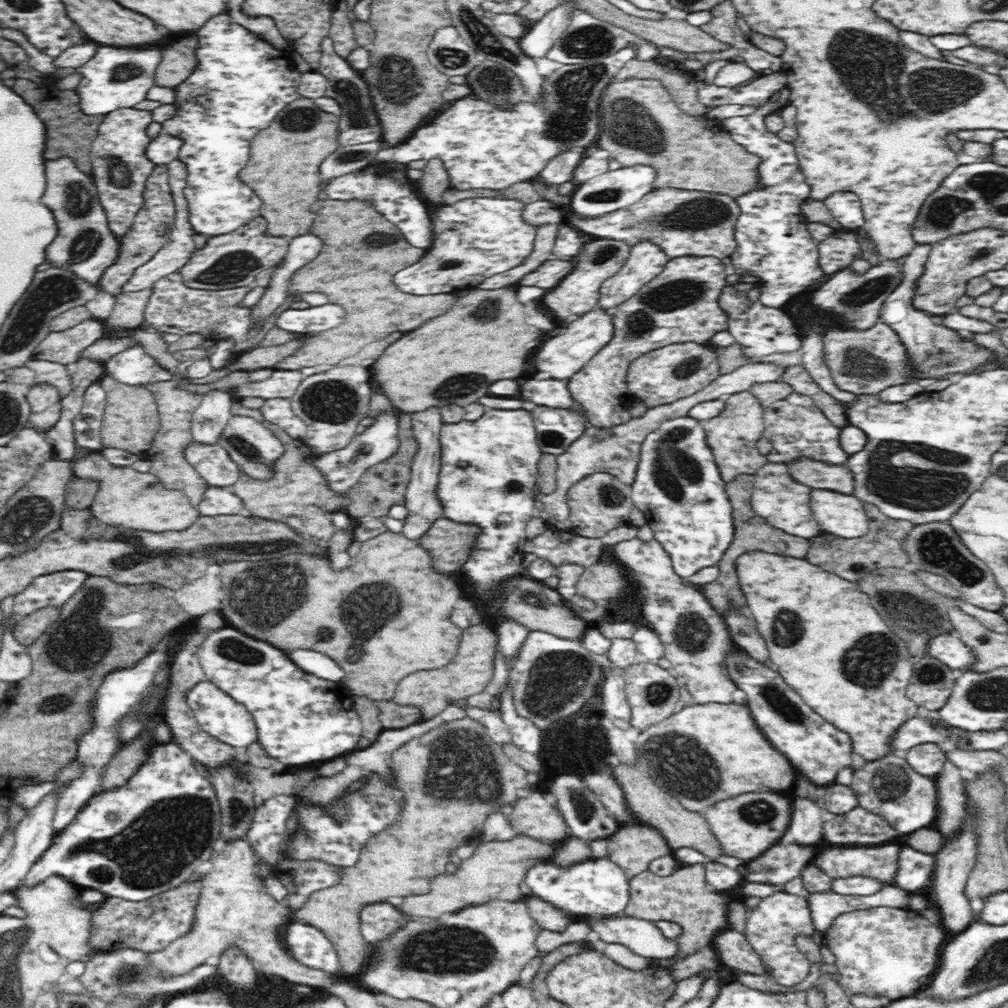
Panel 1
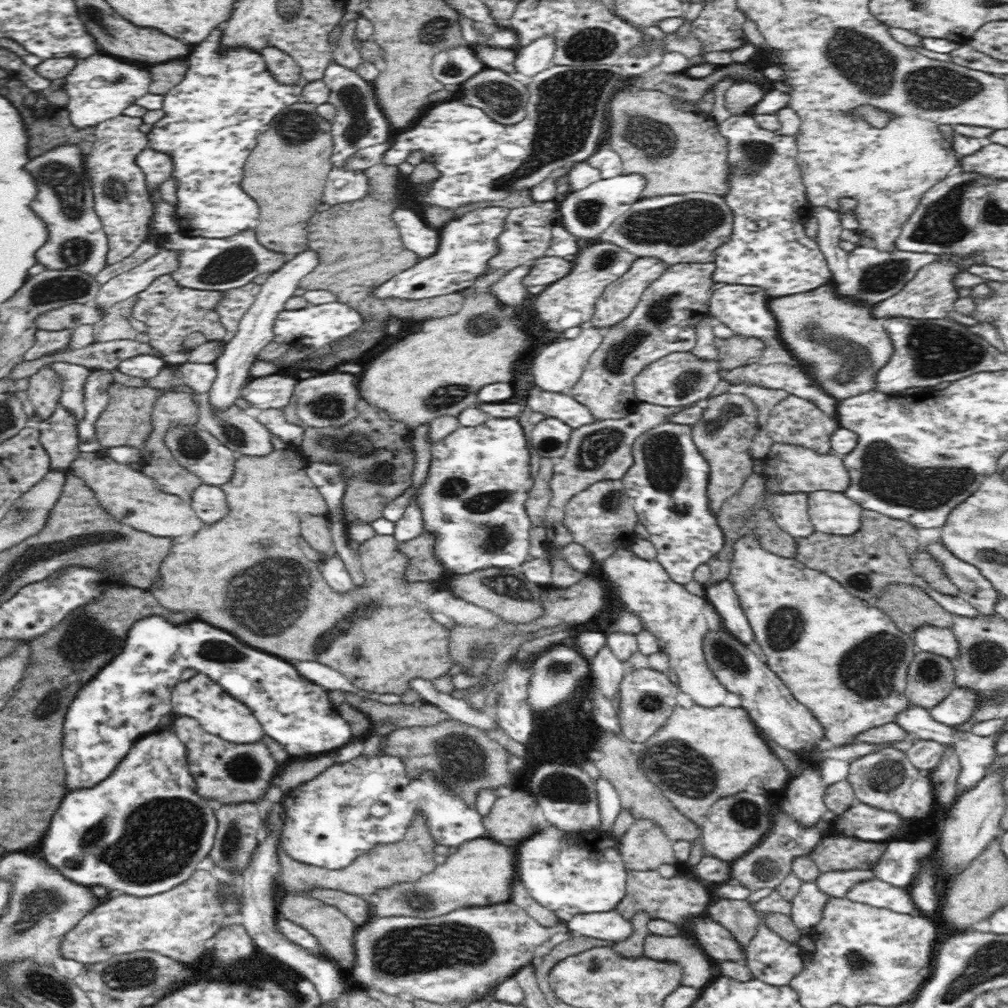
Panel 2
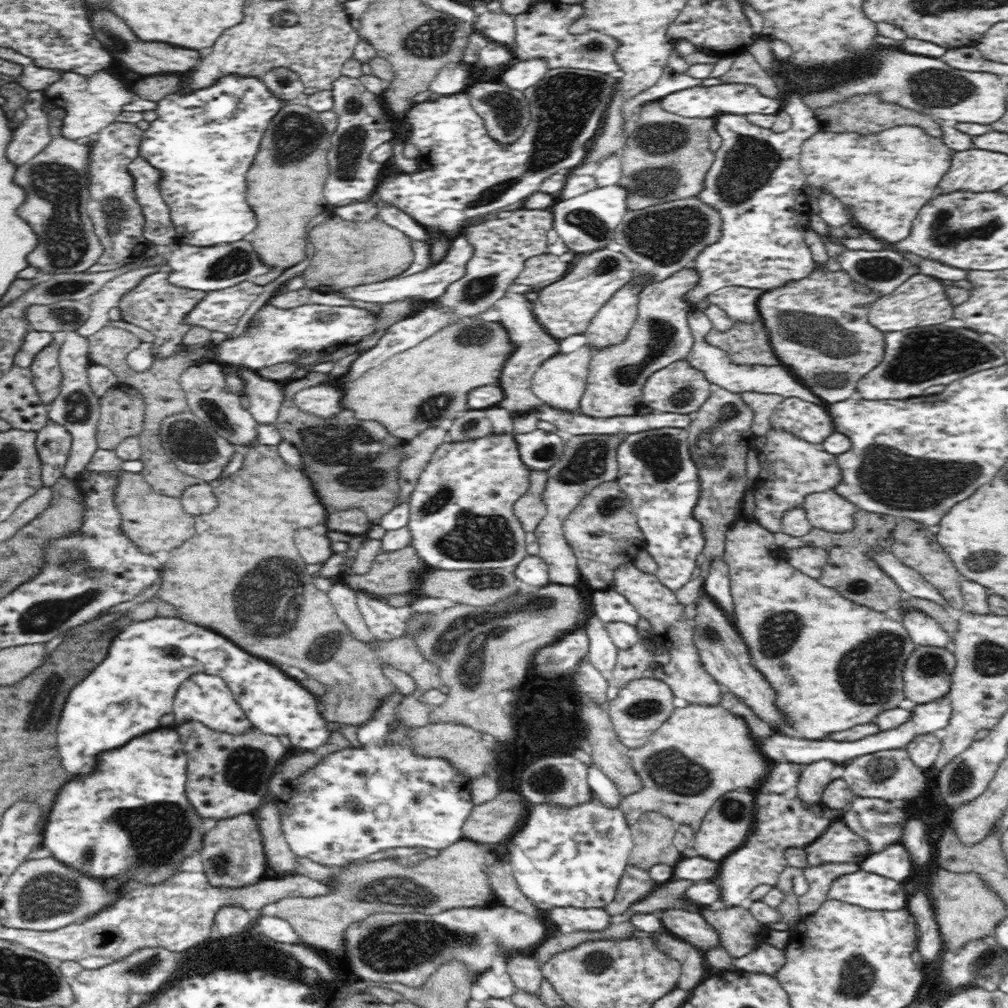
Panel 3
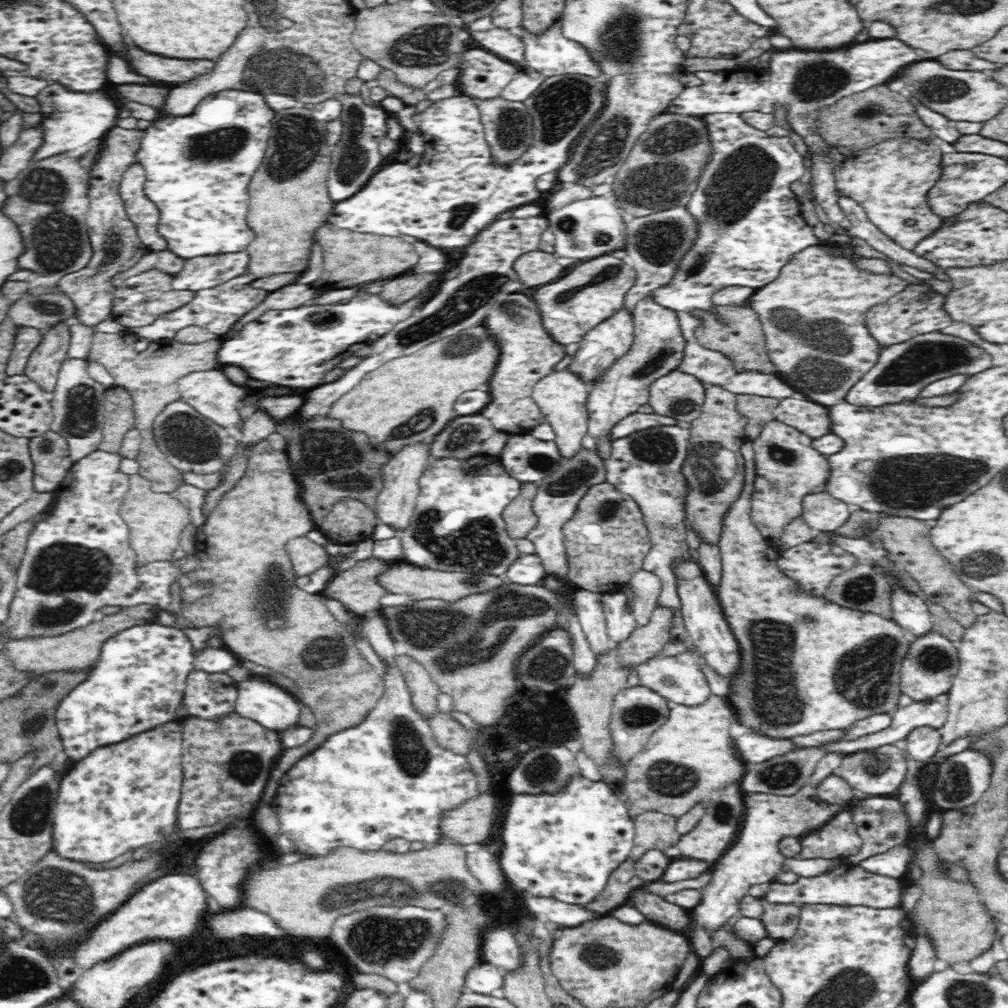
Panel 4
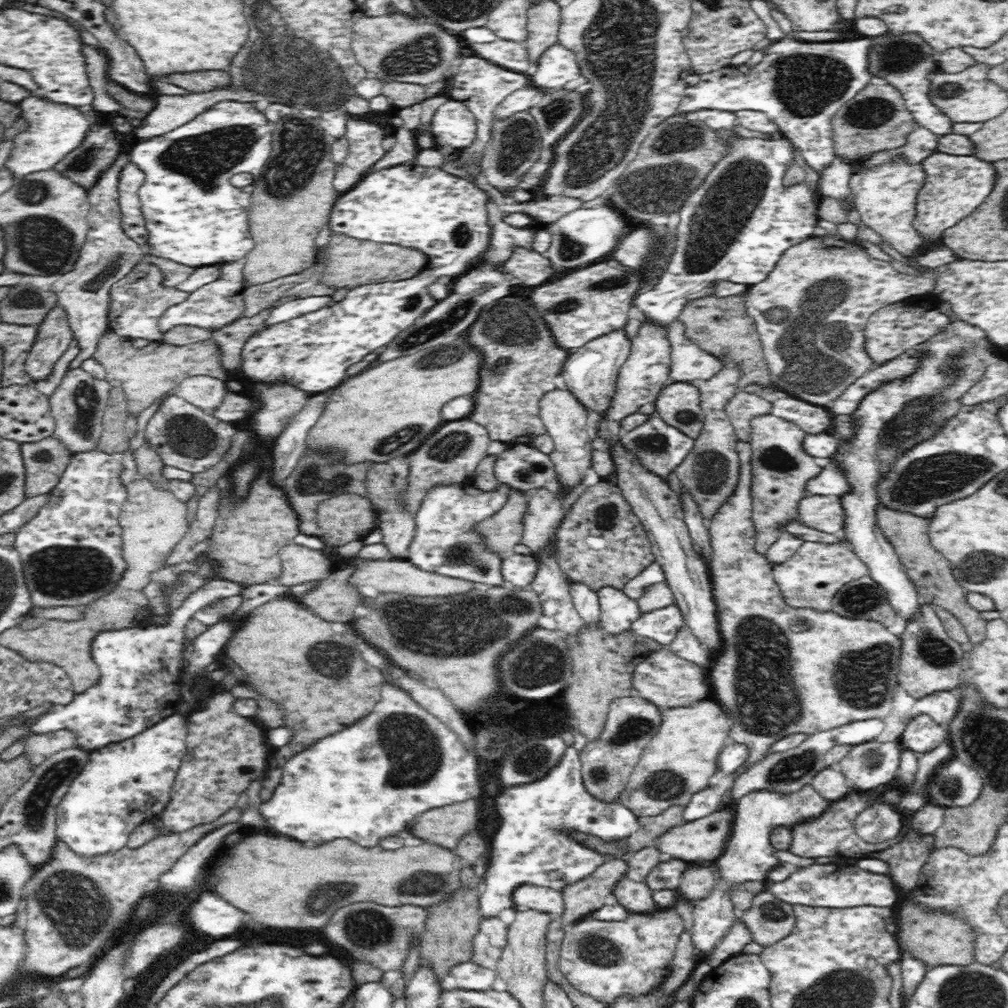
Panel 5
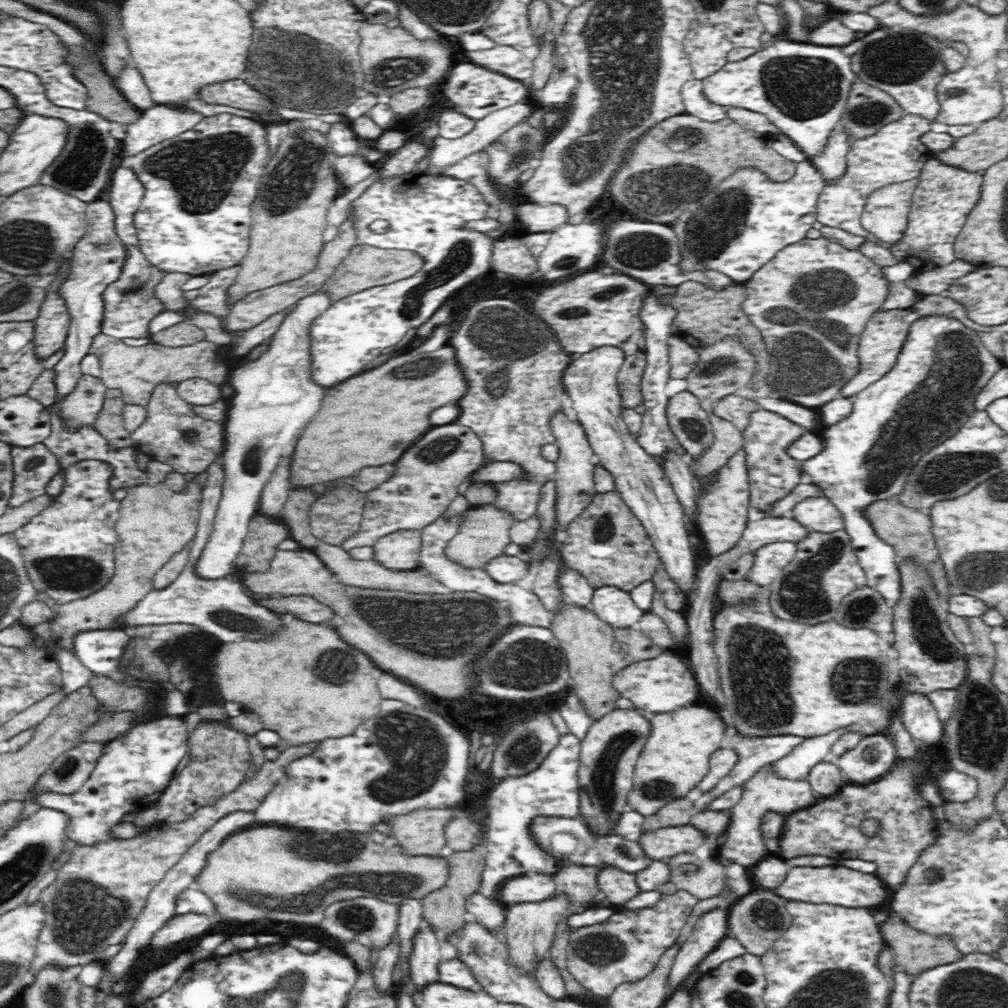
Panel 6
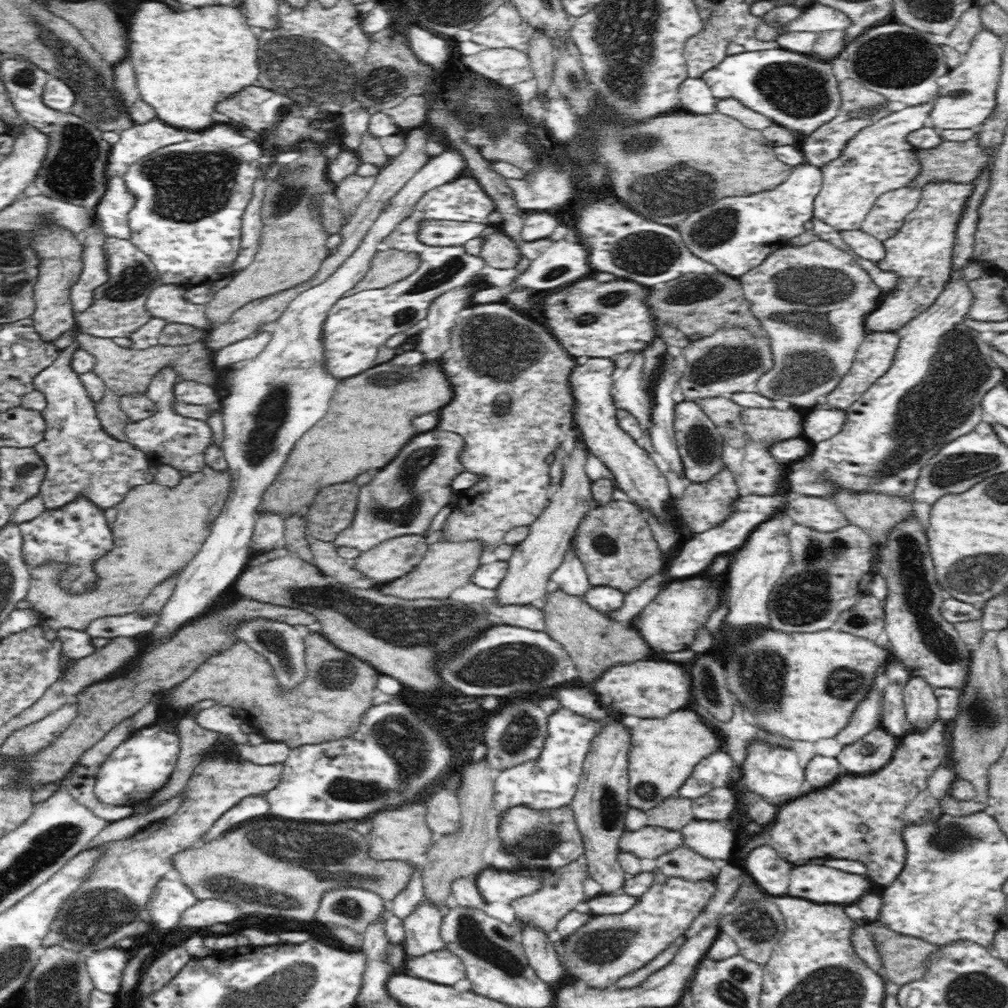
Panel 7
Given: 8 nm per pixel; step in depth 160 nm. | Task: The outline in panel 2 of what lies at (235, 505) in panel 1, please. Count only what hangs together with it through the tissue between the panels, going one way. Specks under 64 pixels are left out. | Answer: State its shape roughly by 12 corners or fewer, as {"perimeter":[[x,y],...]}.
{"perimeter":[[201,484],[192,494],[196,516],[212,523],[228,514],[221,487]]}

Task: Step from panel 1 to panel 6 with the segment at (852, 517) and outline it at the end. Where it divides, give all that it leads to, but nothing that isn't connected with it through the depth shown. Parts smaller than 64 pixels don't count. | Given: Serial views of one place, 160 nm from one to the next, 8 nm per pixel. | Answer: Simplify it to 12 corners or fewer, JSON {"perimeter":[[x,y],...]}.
{"perimeter":[[823,495],[806,498],[793,518],[811,531],[844,529],[841,512]]}

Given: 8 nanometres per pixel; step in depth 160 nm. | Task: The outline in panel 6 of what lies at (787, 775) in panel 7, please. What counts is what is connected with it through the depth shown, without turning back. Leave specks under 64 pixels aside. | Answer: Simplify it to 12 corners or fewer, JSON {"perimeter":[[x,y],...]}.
{"perimeter":[[764,765],[743,784],[716,856],[752,869],[768,856],[761,824],[820,799],[807,779]]}

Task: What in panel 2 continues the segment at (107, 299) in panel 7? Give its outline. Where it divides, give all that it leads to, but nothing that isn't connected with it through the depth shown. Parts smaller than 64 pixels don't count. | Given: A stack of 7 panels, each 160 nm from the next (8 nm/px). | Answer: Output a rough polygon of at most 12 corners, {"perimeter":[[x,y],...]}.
{"perimeter":[[156,277],[131,316],[149,326],[149,344],[183,365],[190,333],[221,341],[217,304],[225,291]]}

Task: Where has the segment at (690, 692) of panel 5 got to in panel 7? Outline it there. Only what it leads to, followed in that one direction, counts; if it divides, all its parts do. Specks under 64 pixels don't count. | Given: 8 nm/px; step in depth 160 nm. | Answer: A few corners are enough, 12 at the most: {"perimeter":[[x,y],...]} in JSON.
{"perimeter":[[688,665],[614,666],[594,692],[608,712],[664,718],[688,704]]}

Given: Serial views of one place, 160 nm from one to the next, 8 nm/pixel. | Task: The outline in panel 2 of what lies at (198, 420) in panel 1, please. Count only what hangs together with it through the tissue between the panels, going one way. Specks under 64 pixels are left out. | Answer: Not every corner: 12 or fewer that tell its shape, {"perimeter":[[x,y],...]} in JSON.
{"perimeter":[[302,250],[260,285],[236,335],[213,362],[212,411],[240,397],[258,352],[299,282],[316,268]]}

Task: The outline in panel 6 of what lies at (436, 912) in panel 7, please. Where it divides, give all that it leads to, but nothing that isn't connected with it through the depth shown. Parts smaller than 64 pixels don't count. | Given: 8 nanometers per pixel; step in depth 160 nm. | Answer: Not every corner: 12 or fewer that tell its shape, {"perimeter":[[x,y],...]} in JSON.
{"perimeter":[[424,925],[409,963],[413,990],[440,982],[440,938]]}

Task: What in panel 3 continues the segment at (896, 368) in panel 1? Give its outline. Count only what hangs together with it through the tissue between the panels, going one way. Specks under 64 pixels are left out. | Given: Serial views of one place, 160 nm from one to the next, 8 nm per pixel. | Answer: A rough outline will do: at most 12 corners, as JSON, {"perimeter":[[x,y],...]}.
{"perimeter":[[820,264],[757,300],[778,359],[829,405],[882,362],[881,294]]}

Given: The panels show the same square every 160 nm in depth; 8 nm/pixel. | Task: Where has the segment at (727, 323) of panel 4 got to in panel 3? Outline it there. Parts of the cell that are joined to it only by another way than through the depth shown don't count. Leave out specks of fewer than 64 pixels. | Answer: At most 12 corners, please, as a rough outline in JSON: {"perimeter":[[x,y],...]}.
{"perimeter":[[762,319],[712,329],[708,344],[737,365],[778,366]]}

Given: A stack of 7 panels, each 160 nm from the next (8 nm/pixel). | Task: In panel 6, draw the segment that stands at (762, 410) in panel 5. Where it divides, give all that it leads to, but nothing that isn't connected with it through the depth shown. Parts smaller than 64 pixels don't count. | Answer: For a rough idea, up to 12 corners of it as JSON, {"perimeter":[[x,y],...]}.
{"perimeter":[[733,393],[716,402],[713,413],[743,433],[749,416],[762,408]]}

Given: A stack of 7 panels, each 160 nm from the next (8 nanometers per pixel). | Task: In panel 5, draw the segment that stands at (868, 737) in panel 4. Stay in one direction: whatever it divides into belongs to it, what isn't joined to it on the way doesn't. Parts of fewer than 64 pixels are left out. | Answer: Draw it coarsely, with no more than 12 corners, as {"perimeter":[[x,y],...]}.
{"perimeter":[[950,691],[916,699],[900,721],[907,725],[926,713],[938,724],[951,722],[961,699]]}

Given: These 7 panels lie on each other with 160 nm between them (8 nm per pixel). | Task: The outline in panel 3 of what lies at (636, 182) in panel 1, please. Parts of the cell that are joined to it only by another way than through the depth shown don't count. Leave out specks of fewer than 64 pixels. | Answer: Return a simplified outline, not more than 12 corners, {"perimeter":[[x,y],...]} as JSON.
{"perimeter":[[612,184],[556,200],[553,230],[574,254],[614,240],[629,209]]}

